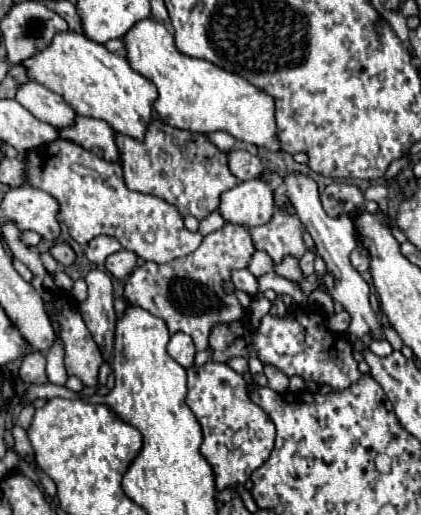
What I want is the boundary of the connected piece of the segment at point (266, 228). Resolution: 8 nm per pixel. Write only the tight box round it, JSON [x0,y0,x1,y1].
[248,207,306,263]

